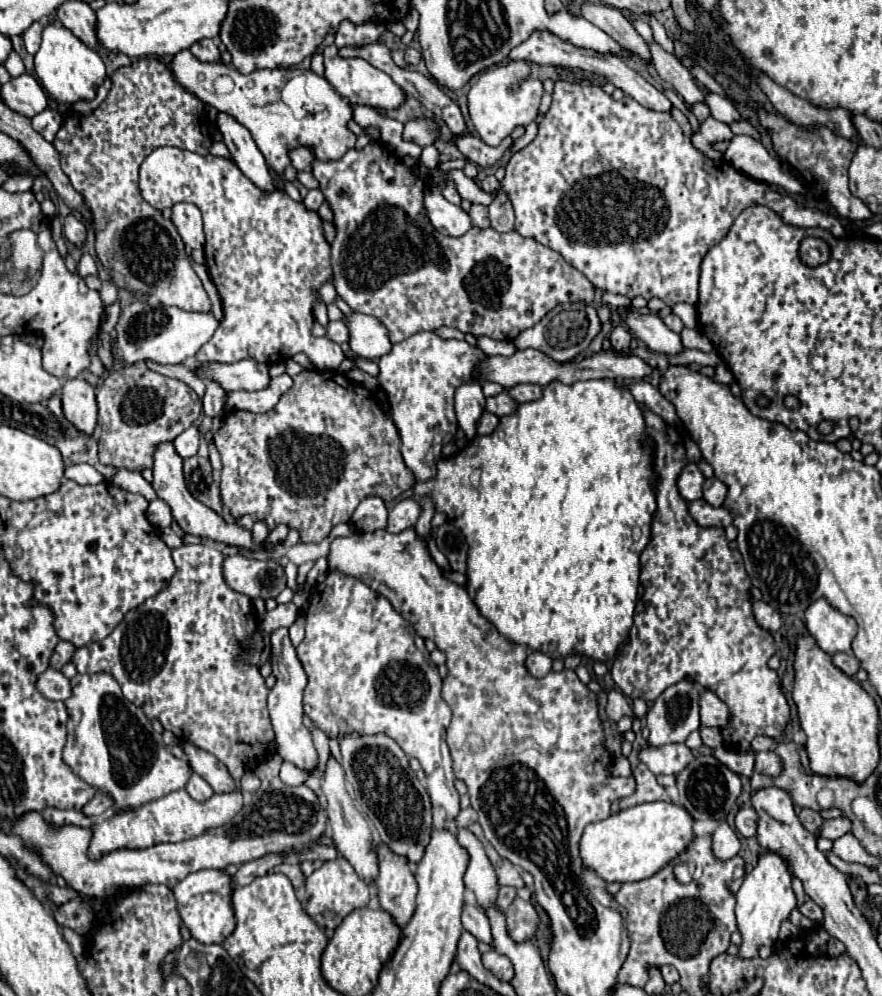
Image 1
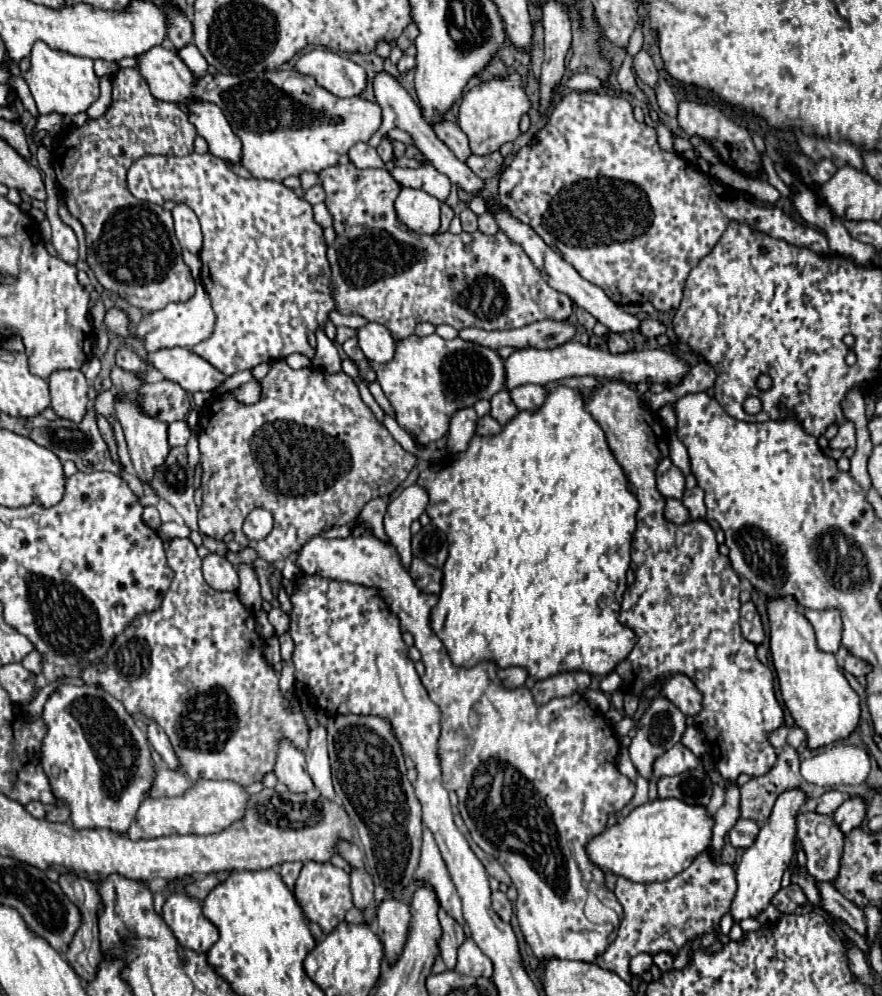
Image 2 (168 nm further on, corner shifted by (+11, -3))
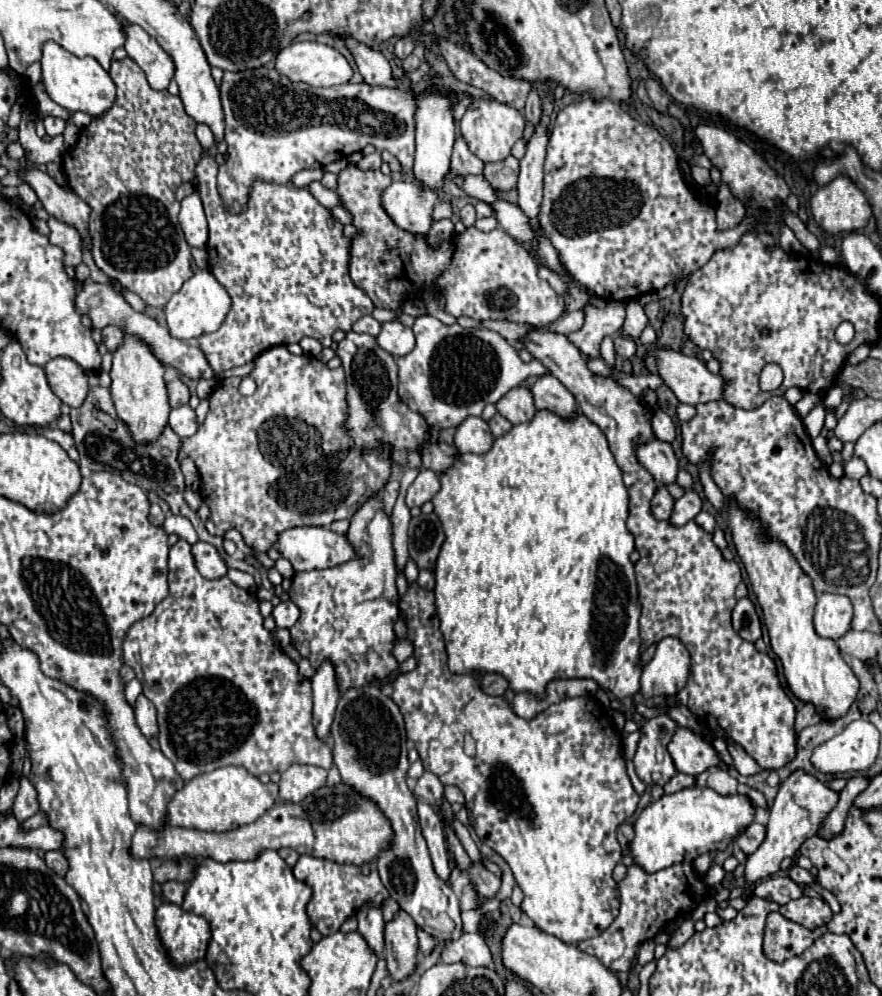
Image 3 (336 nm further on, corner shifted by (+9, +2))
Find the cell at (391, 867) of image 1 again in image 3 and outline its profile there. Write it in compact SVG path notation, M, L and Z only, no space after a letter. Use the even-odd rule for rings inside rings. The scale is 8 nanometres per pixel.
M399 912L395 920L385 926L385 960L393 980L405 980L417 966L419 940L415 922L407 912Z

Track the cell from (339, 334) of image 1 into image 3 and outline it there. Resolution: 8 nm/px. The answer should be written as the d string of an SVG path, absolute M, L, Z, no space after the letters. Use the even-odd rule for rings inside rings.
M367 314L367 316L361 316L353 324L353 330L355 332L365 332L365 334L371 334L371 336L377 336L381 332L381 322L377 322L371 314Z

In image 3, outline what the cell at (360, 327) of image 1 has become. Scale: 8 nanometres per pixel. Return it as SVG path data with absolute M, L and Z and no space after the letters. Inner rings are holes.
M391 320L391 322L383 324L383 330L377 336L377 342L379 342L379 346L383 346L383 350L391 352L395 358L409 354L415 348L413 330L403 326L397 320Z

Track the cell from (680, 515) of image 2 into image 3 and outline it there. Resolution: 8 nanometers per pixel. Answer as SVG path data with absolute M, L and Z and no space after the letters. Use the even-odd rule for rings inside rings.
M661 486L657 488L653 500L651 500L651 514L657 518L657 520L667 520L671 516L671 510L673 510L673 498L669 496L667 488Z

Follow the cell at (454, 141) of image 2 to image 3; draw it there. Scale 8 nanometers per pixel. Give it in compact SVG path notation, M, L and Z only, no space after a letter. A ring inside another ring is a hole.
M463 138L455 140L455 148L453 148L453 158L451 158L451 176L483 176L483 162L479 158L475 158L475 154L469 152L467 144L463 142Z

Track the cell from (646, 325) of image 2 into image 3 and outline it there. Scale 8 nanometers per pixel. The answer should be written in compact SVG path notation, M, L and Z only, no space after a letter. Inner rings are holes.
M631 300L627 304L627 318L625 318L625 324L621 326L621 334L631 336L635 340L635 338L639 338L639 334L643 332L645 326L647 326L647 316L643 312L643 306L639 302Z

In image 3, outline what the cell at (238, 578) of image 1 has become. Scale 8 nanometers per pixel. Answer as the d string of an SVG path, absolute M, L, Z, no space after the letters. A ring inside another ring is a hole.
M197 540L191 546L191 554L195 558L195 566L199 570L199 574L203 578L221 578L227 574L227 566L223 562L223 558L219 556L219 552L215 550L215 546Z

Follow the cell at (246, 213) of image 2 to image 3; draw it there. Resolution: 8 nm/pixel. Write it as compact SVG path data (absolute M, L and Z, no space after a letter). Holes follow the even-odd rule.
M205 152L195 168L195 186L203 200L209 222L209 268L219 278L219 282L227 286L227 292L233 298L231 312L223 320L223 326L217 332L203 334L199 338L199 348L215 374L243 366L271 346L299 342L303 336L311 336L323 346L331 346L331 334L335 330L349 332L355 320L373 312L373 302L349 276L351 240L345 238L343 224L333 218L331 210L321 206L307 188L295 188L293 184L275 186L257 182L251 192L251 204L247 206L247 212L231 216L223 208L217 192L217 168L219 166L215 158Z

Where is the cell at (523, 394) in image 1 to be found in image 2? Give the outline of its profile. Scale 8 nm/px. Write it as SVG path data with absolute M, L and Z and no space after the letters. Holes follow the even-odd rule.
M521 385L509 393L513 403L521 411L521 409L537 409L545 399L545 391L547 391L545 387L537 387L537 385Z

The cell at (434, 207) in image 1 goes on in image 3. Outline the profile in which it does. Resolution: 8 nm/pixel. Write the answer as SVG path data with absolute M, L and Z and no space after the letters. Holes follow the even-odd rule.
M391 182L381 192L381 206L387 216L405 232L425 234L431 228L431 212L439 200L437 192L423 190L417 182Z

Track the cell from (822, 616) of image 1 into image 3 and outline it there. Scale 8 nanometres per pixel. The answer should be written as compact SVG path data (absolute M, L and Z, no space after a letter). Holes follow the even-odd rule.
M821 594L815 608L815 630L823 638L839 640L853 620L853 606L847 596L841 594Z

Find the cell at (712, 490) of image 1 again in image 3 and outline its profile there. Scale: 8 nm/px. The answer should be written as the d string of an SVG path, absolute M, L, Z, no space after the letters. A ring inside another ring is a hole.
M687 490L679 500L675 500L669 522L673 526L683 526L689 520L693 520L699 512L701 512L701 498L693 490Z

